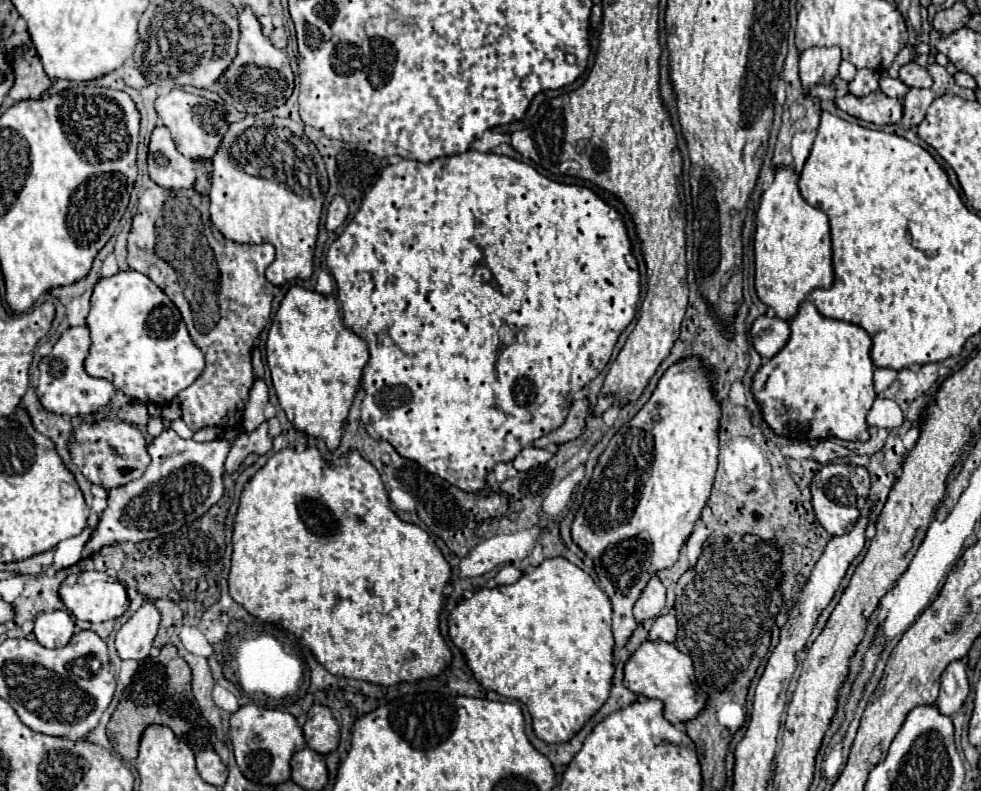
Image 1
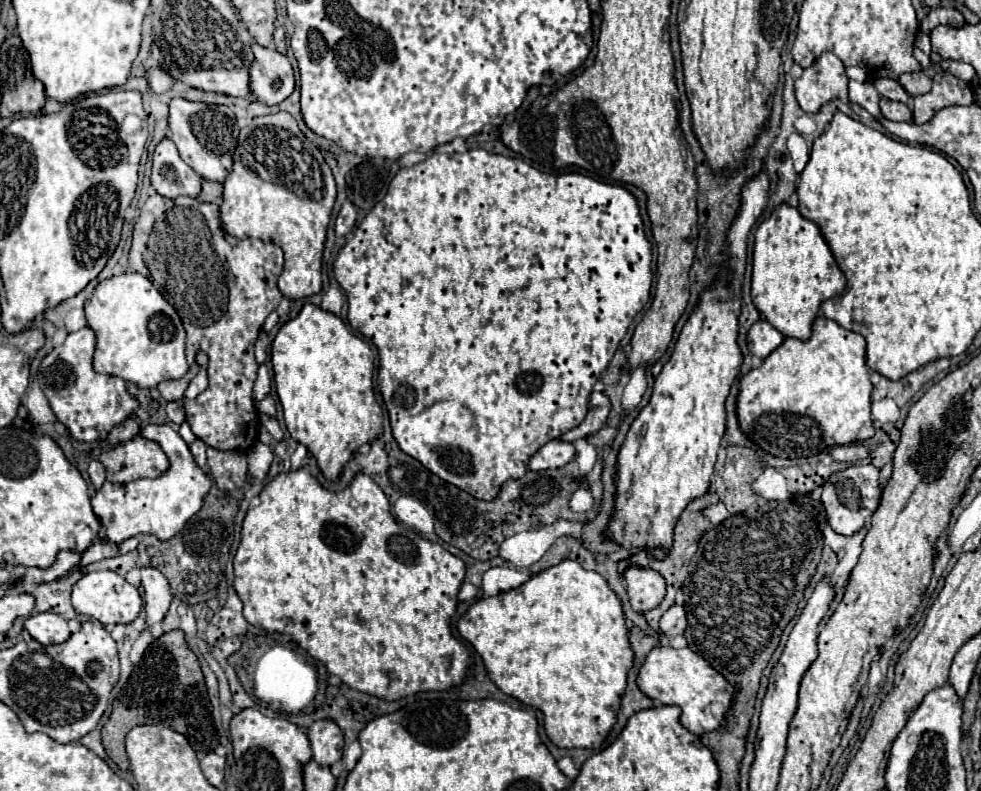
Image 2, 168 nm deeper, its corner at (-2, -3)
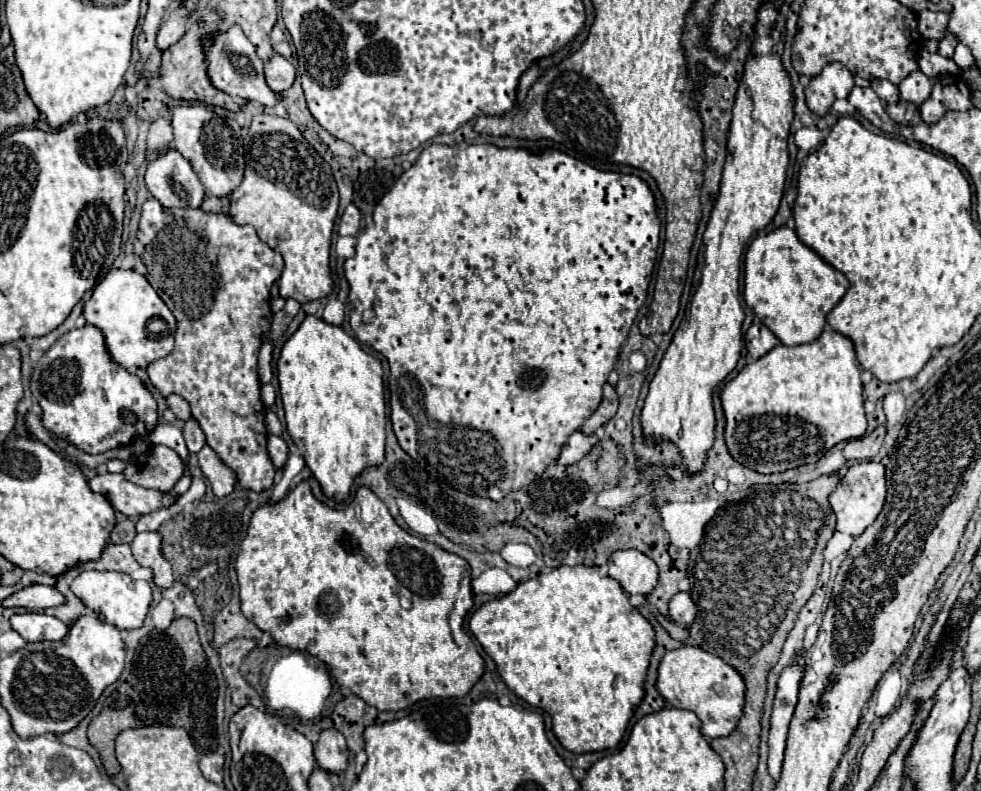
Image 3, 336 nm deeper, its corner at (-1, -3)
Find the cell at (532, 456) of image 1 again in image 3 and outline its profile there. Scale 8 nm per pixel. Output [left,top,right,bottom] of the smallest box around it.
[558,431,600,465]

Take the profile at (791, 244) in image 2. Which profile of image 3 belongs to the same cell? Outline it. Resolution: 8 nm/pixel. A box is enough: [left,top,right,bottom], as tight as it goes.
[744,225,850,345]

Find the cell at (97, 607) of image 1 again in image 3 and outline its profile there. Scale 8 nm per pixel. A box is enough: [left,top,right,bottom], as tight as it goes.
[72,571,152,631]

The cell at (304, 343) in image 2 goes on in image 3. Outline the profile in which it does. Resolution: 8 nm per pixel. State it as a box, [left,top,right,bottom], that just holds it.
[278,317,386,503]

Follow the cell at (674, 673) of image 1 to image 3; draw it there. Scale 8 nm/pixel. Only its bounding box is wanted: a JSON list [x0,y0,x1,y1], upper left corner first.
[656,645,746,741]

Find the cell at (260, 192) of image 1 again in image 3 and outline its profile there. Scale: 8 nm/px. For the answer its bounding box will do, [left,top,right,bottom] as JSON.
[230,115,338,303]

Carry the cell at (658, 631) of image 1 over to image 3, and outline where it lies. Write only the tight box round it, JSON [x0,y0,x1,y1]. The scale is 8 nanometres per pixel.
[670,593,698,625]

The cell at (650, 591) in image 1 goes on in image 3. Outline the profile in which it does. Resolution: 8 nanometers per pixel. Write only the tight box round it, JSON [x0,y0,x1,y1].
[608,549,658,595]

